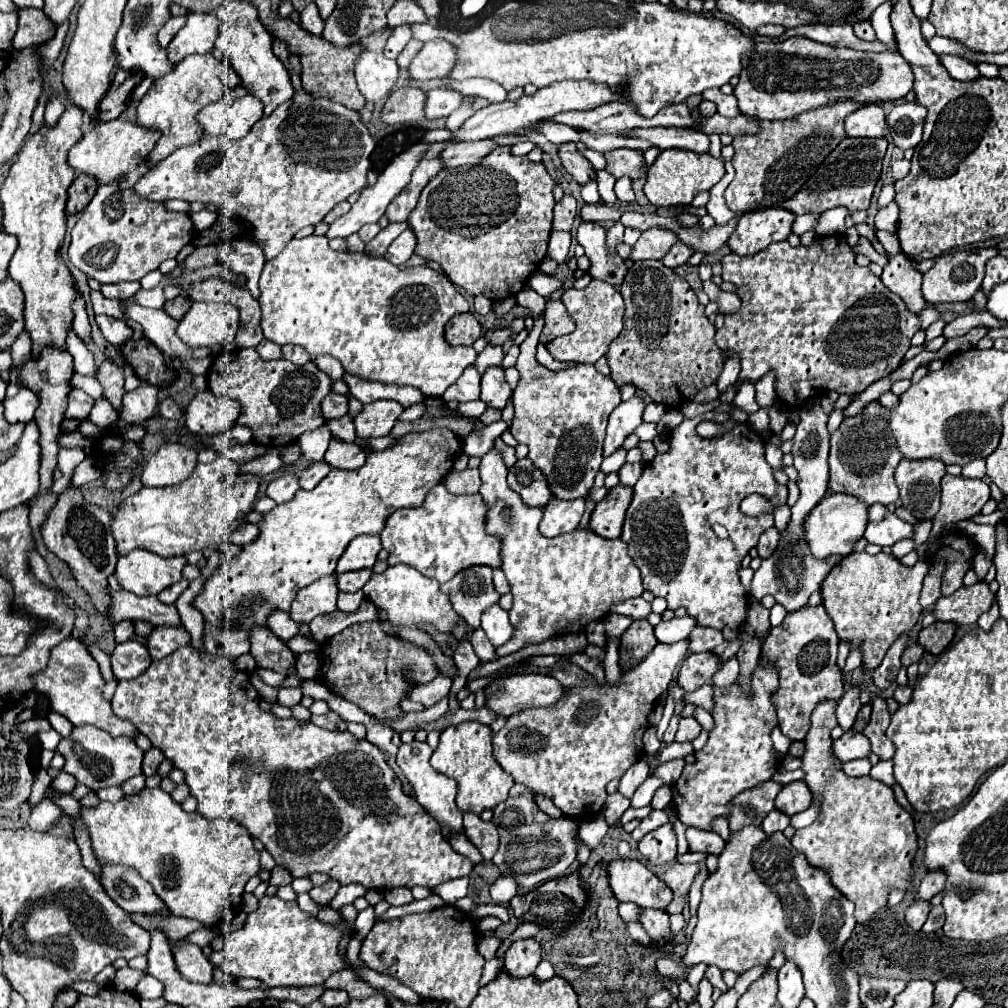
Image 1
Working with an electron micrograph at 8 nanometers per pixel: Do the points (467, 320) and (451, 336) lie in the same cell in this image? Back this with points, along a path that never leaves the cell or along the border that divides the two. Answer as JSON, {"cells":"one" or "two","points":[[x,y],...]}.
{"cells":"one","points":[[459,326]]}

